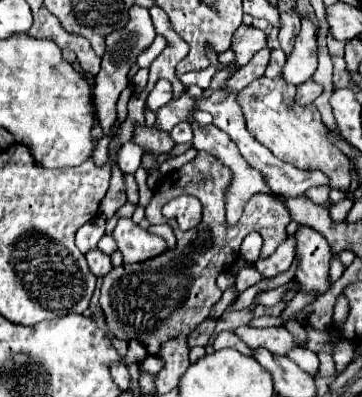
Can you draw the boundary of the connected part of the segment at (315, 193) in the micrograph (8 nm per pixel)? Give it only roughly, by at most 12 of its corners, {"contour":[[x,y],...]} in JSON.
{"contour":[[313,186],[305,192],[313,202],[329,204],[329,188]]}

